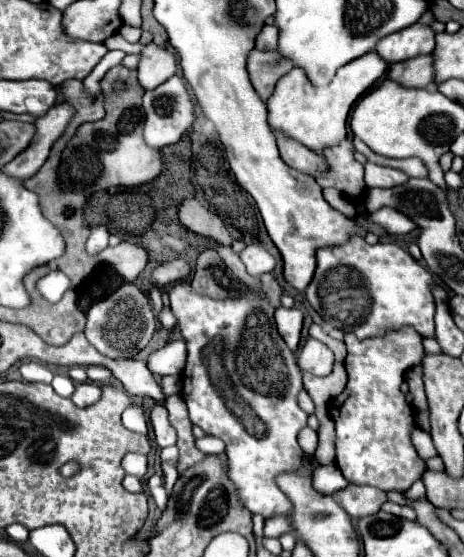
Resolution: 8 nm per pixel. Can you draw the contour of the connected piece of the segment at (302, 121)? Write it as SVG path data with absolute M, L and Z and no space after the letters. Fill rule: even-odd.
M375 53L363 55L361 59L355 59L353 63L341 67L327 89L311 87L303 71L297 71L297 67L291 69L277 81L275 91L267 101L271 129L305 145L311 151L341 145L347 137L347 117L353 103L387 71L387 67L389 65L383 59L377 59Z

